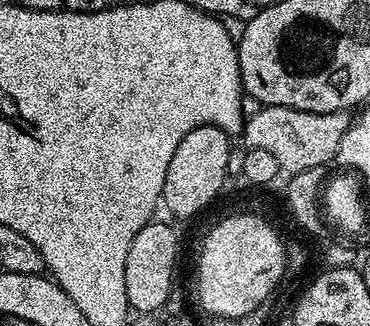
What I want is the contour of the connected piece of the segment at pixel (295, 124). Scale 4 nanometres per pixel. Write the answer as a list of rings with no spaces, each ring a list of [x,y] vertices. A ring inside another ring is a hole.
[[[264,105],[256,108],[257,112],[246,118],[243,128],[243,140],[246,148],[267,149],[275,161],[279,161],[282,172],[294,173],[324,163],[334,162],[337,150],[347,133],[351,122],[350,116],[343,111],[335,113],[311,113],[294,107]]]

